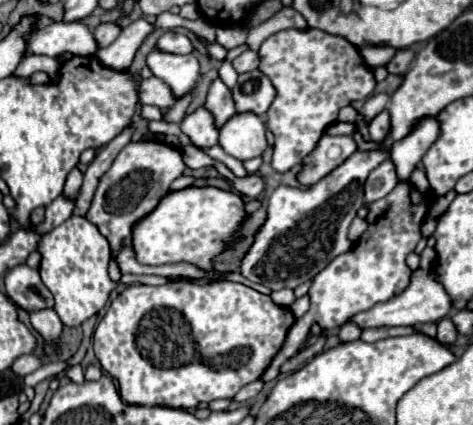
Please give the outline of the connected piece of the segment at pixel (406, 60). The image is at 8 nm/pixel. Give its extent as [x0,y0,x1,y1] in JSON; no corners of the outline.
[386,50,414,74]

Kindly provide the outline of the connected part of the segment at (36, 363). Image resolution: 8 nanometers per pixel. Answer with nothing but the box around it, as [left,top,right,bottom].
[12,354,42,376]

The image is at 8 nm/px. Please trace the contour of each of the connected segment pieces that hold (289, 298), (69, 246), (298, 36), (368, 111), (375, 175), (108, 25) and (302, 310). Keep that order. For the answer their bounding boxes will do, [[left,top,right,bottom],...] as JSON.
[[270,288,294,308],[38,215,171,326],[258,28,376,172],[362,96,388,122],[364,160,398,202],[94,22,122,48],[290,294,310,318]]

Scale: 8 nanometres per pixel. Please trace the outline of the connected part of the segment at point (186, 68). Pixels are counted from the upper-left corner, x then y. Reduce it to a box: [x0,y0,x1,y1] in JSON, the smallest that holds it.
[148,48,200,98]

